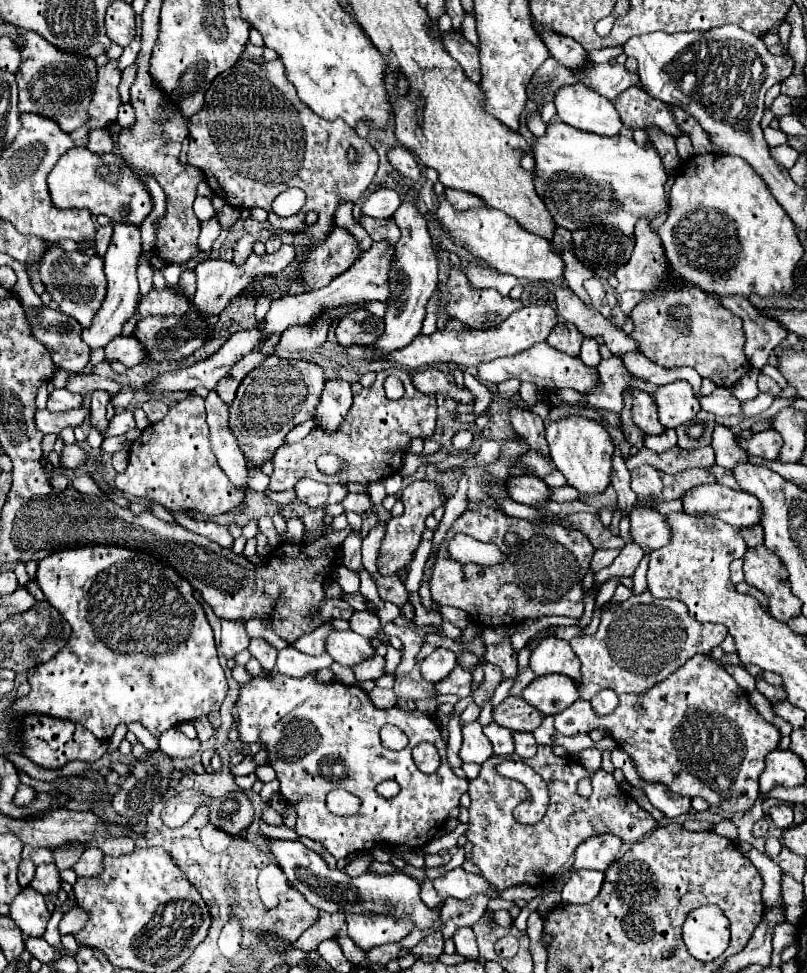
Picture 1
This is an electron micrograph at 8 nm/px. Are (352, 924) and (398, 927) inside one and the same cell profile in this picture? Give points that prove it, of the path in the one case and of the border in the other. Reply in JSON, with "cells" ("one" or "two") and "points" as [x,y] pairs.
{"cells":"one","points":[[354,927],[378,927],[391,927]]}

